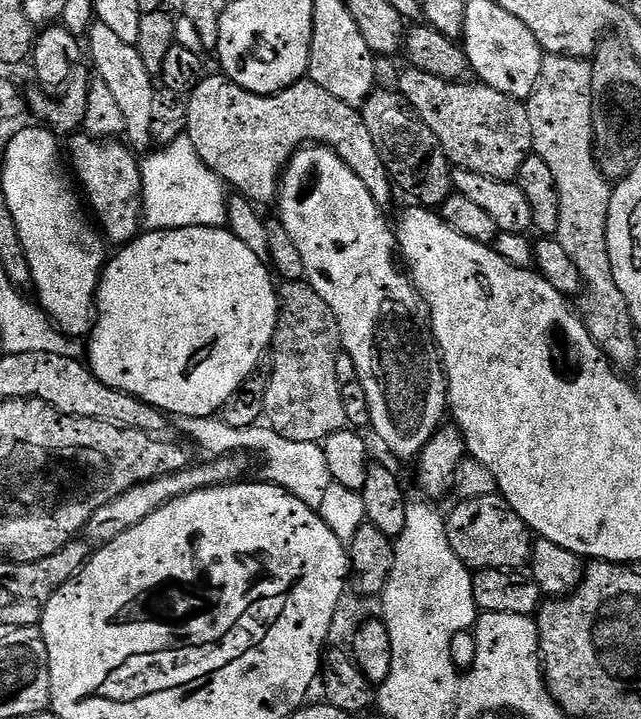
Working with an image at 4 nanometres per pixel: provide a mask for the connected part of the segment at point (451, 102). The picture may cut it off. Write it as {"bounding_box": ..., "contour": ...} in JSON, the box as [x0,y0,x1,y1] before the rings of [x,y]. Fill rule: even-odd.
{"bounding_box":[399,66,533,181],"contour":[[[408,66],[400,73],[399,93],[438,136],[456,168],[467,168],[495,180],[515,181],[522,162],[533,155],[528,109],[521,101],[494,90],[489,84],[468,83],[443,80]]]}

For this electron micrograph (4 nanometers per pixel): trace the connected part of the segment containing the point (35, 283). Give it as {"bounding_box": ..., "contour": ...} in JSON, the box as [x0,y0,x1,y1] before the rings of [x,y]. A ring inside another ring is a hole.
{"bounding_box":[2,127,106,338],"contour":[[[35,127],[20,128],[9,138],[4,148],[2,186],[6,190],[6,200],[10,202],[10,214],[14,214],[14,226],[18,226],[18,238],[22,238],[26,258],[30,262],[31,287],[36,288],[35,299],[39,307],[44,309],[49,320],[64,335],[84,338],[91,333],[96,315],[96,287],[100,284],[100,273],[106,263],[106,244],[97,225],[90,219],[73,181],[70,176],[68,181],[67,174],[63,172],[64,164],[60,161],[61,141],[51,128]]]}

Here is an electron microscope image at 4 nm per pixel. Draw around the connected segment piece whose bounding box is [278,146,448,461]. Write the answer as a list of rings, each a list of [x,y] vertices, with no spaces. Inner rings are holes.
[[[305,146],[300,151],[294,153],[288,167],[284,169],[284,175],[280,182],[280,191],[278,193],[278,205],[280,204],[280,213],[278,219],[280,225],[290,234],[294,241],[294,246],[298,246],[298,254],[302,254],[302,266],[304,267],[304,280],[314,290],[318,290],[318,298],[330,306],[334,318],[340,327],[340,343],[343,351],[352,360],[355,379],[360,381],[362,390],[366,390],[366,402],[370,406],[370,425],[371,431],[376,431],[376,436],[393,452],[402,459],[411,461],[419,457],[420,451],[430,442],[430,438],[437,430],[442,427],[446,420],[448,412],[448,379],[444,373],[444,363],[440,361],[440,349],[436,346],[436,340],[432,336],[432,326],[428,319],[428,313],[420,299],[420,294],[412,285],[411,279],[403,271],[396,269],[396,260],[398,264],[398,245],[396,243],[396,233],[393,225],[388,225],[388,220],[384,217],[385,209],[366,190],[362,178],[350,170],[350,166],[335,152],[332,148],[323,146]]]

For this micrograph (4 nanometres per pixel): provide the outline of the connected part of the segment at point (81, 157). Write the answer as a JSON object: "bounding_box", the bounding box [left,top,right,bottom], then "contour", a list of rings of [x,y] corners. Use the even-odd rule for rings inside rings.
{"bounding_box":[70,134,144,245],"contour":[[[76,134],[71,137],[70,143],[72,143],[72,164],[76,167],[75,179],[78,184],[80,179],[79,187],[82,189],[83,199],[103,239],[109,245],[129,244],[141,235],[144,211],[141,161],[137,153],[127,143],[116,138],[97,138],[87,134]]]}

